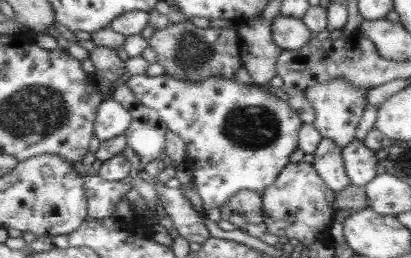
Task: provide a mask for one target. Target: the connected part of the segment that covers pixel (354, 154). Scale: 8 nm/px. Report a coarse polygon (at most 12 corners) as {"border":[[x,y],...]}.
{"border":[[352,140],[341,154],[351,185],[375,178],[376,151]]}

